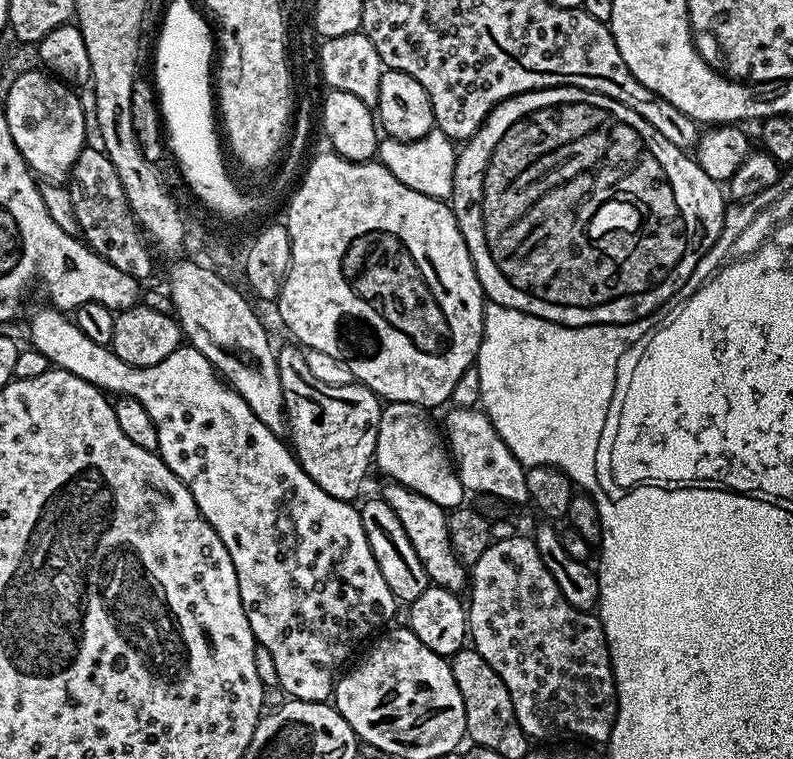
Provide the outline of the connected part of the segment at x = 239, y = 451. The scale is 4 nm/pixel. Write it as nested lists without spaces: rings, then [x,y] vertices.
[[[55,306],[47,307],[38,309],[33,314],[32,321],[28,324],[28,336],[32,339],[29,340],[31,347],[37,348],[42,354],[46,354],[49,365],[66,370],[70,374],[90,382],[101,392],[105,394],[117,392],[115,394],[117,397],[129,396],[138,402],[142,402],[142,406],[146,406],[146,414],[150,414],[150,418],[158,430],[158,451],[160,456],[166,462],[166,466],[170,466],[170,470],[174,470],[176,477],[188,486],[192,492],[194,502],[198,506],[200,516],[206,518],[206,522],[210,522],[210,526],[218,534],[218,538],[222,538],[222,546],[226,546],[226,550],[234,562],[234,570],[238,574],[238,594],[242,598],[242,606],[246,610],[250,630],[254,634],[257,645],[270,650],[270,658],[274,658],[274,670],[278,670],[280,687],[293,700],[327,701],[333,695],[338,673],[349,663],[349,661],[347,662],[348,655],[375,628],[381,627],[380,629],[383,629],[385,627],[383,624],[395,614],[396,607],[398,607],[395,594],[390,590],[390,586],[386,586],[386,578],[382,578],[382,570],[378,570],[378,562],[374,562],[370,542],[366,542],[366,530],[362,530],[359,511],[349,501],[334,498],[330,494],[326,494],[326,490],[319,488],[304,473],[304,465],[296,459],[291,447],[281,437],[275,436],[265,424],[258,422],[258,414],[254,414],[254,410],[250,410],[250,406],[246,406],[244,399],[225,383],[220,373],[213,368],[212,363],[196,348],[179,346],[168,357],[162,358],[157,365],[149,368],[135,368],[116,357],[111,347],[98,342],[90,342],[90,338],[86,338],[86,334],[82,334],[82,330],[78,330],[75,322],[69,317],[68,320],[64,317],[67,315],[61,309]]]

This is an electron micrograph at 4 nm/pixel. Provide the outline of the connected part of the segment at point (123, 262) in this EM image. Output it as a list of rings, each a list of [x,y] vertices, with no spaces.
[[[85,146],[81,150],[67,176],[66,187],[74,202],[74,214],[78,218],[84,243],[108,260],[110,266],[118,266],[122,274],[130,274],[135,280],[147,282],[152,276],[153,249],[132,217],[122,182],[118,182],[118,170],[114,170],[114,162],[110,162],[103,148]]]

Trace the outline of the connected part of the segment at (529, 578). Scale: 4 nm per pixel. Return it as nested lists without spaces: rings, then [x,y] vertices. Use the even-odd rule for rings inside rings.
[[[517,534],[505,540],[493,540],[486,554],[470,565],[470,588],[471,584],[472,597],[466,600],[470,644],[494,666],[494,674],[506,682],[518,726],[522,726],[529,738],[569,732],[572,736],[589,736],[606,742],[616,721],[616,679],[604,627],[600,625],[599,615],[578,610],[562,598],[558,582],[554,582],[538,554],[535,539],[527,540],[523,534]]]

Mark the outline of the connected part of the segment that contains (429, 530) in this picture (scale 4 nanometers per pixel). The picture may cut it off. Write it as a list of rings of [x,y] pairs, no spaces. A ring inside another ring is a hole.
[[[395,482],[385,483],[382,499],[398,514],[398,522],[406,530],[406,538],[410,538],[410,546],[414,546],[414,554],[422,562],[429,581],[438,588],[460,590],[466,584],[466,565],[452,552],[448,537],[448,512],[442,506],[435,505],[430,498],[408,489]]]

